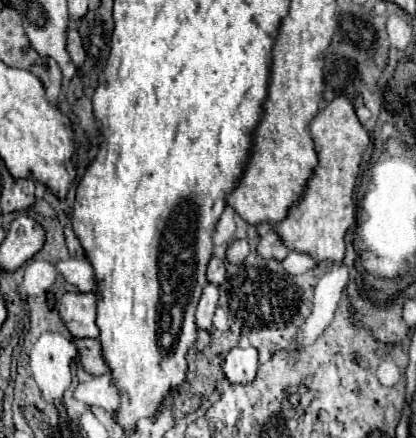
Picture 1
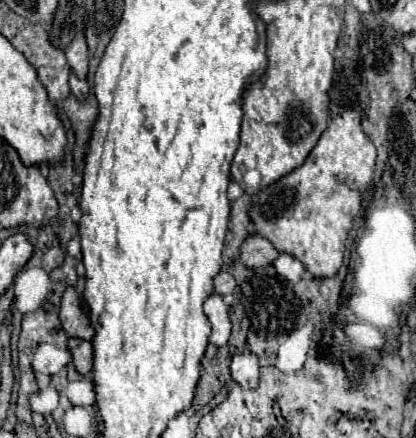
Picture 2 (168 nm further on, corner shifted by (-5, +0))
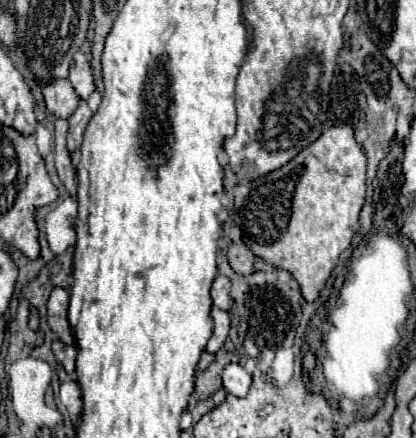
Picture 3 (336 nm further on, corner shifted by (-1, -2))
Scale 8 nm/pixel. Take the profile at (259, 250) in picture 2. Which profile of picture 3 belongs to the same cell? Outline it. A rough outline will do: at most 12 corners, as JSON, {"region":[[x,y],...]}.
{"region":[[241,242],[227,250],[231,268],[247,276],[253,272],[255,256]]}

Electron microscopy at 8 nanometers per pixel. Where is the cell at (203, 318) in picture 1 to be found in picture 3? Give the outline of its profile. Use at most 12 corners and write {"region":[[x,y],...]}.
{"region":[[213,306],[213,334],[205,350],[215,354],[229,334],[229,314]]}

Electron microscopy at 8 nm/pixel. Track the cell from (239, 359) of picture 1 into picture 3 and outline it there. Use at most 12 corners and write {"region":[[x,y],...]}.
{"region":[[239,364],[225,366],[223,388],[247,396],[251,374]]}

